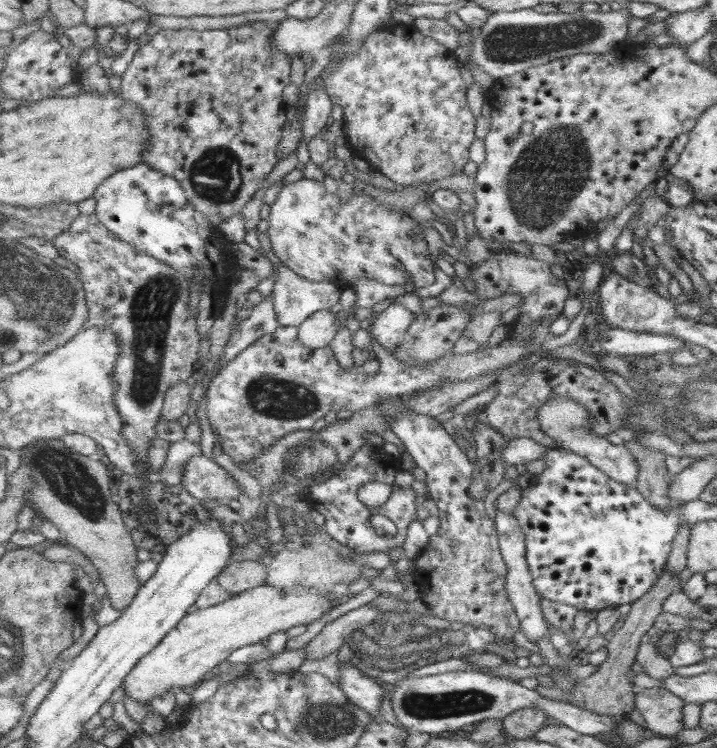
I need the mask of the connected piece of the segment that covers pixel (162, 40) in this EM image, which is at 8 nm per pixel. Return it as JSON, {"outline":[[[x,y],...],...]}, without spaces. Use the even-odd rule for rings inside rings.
{"outline":[[[267,21],[202,31],[190,28],[160,29],[148,43],[137,49],[133,60],[122,75],[119,90],[121,96],[128,101],[137,103],[145,111],[148,127],[152,134],[148,140],[148,150],[143,155],[143,163],[153,167],[154,170],[175,177],[195,210],[203,213],[215,226],[235,217],[235,214],[239,214],[247,206],[247,202],[253,200],[255,192],[261,188],[263,182],[267,180],[267,176],[273,172],[273,168],[279,162],[280,144],[282,144],[284,137],[284,128],[288,124],[287,107],[283,102],[283,94],[285,94],[283,90],[287,88],[287,84],[291,83],[292,63],[288,54],[280,51],[274,45],[272,36],[274,36],[274,29],[269,26]]]}

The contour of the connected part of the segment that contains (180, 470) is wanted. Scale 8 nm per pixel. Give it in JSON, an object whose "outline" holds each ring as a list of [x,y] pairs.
{"outline":[[[184,439],[183,441],[170,444],[170,451],[165,464],[161,472],[156,475],[157,481],[171,487],[182,484],[186,464],[196,454],[203,454],[201,446],[195,444],[195,442],[191,442],[191,440]]]}

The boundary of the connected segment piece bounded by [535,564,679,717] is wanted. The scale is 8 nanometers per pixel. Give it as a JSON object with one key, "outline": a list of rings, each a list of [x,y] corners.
{"outline":[[[667,564],[658,574],[658,580],[651,586],[649,592],[645,593],[638,601],[631,604],[631,610],[627,614],[622,627],[617,634],[611,639],[606,649],[608,656],[605,662],[598,666],[596,673],[586,679],[579,679],[579,684],[575,690],[565,692],[561,688],[545,688],[537,684],[535,692],[552,700],[565,701],[574,706],[587,709],[599,715],[609,717],[627,716],[629,712],[636,708],[636,692],[633,684],[627,678],[627,672],[631,671],[631,666],[636,663],[637,654],[640,645],[646,637],[652,632],[653,620],[655,616],[662,611],[662,604],[666,596],[672,593],[674,586],[677,586],[679,577],[672,575]]]}

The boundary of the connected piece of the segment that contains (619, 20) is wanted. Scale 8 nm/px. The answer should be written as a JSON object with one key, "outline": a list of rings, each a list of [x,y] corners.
{"outline":[[[625,6],[619,11],[587,11],[543,14],[525,8],[488,16],[472,51],[472,61],[493,79],[500,80],[518,72],[577,53],[607,53],[627,38],[632,14]]]}

